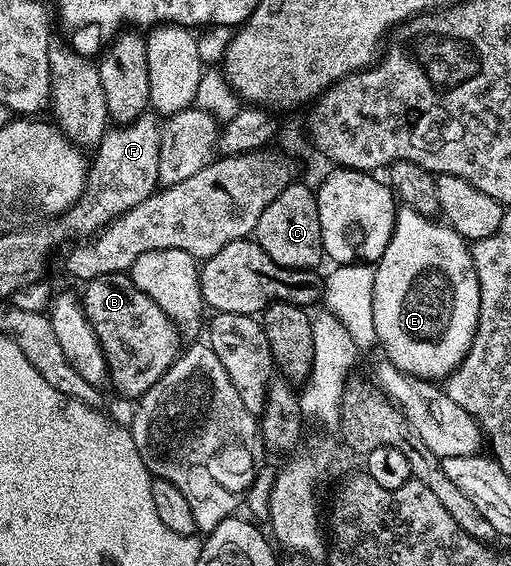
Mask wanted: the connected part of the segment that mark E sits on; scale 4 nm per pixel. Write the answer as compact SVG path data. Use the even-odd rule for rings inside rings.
M402 206L397 209L394 217L394 229L392 230L392 238L388 242L388 246L384 250L384 254L376 262L374 269L374 293L372 294L372 318L376 326L376 334L378 335L377 343L382 344L382 348L386 351L385 359L394 363L401 371L407 372L408 375L417 376L422 380L433 382L441 381L450 375L455 368L461 364L463 358L468 354L468 350L472 346L472 338L478 329L478 315L480 314L480 286L476 278L476 270L474 263L470 257L470 250L467 241L462 239L459 232L454 231L449 224L439 222L437 219L431 218L429 215L420 213L415 209Z

